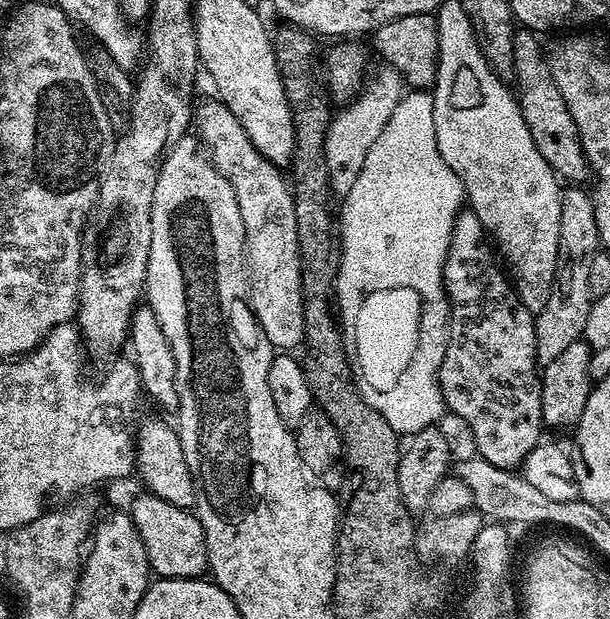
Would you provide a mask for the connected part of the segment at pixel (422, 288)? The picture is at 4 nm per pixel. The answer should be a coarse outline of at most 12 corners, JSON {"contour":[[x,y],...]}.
{"contour":[[410,90],[341,201],[334,283],[363,398],[437,425],[464,208]]}

